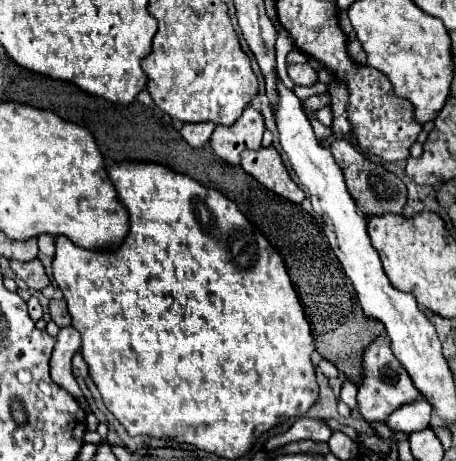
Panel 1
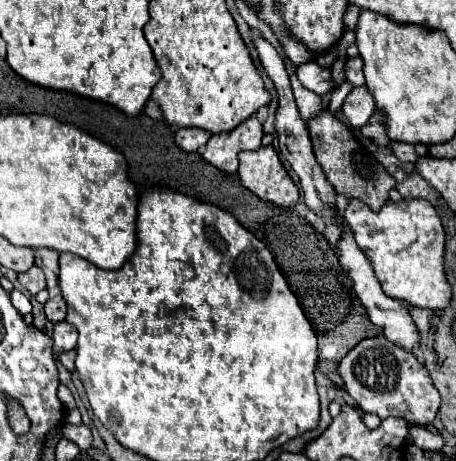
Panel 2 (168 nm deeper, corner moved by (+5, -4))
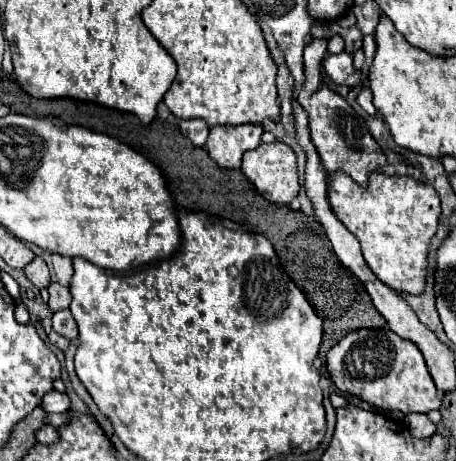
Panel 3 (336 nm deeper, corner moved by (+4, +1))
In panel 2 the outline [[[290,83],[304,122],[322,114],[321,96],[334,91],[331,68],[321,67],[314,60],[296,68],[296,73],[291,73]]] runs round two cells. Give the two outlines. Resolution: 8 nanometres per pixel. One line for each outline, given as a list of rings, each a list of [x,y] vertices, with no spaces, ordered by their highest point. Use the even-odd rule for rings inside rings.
[[[312,60],[296,68],[299,82],[308,91],[313,91],[317,95],[325,95],[334,91],[334,81],[330,67],[321,67]]]
[[[291,73],[290,83],[294,94],[296,107],[298,108],[300,118],[304,122],[310,122],[311,118],[315,118],[317,115],[322,114],[322,101],[321,96],[308,91],[307,88],[299,82],[297,74]]]

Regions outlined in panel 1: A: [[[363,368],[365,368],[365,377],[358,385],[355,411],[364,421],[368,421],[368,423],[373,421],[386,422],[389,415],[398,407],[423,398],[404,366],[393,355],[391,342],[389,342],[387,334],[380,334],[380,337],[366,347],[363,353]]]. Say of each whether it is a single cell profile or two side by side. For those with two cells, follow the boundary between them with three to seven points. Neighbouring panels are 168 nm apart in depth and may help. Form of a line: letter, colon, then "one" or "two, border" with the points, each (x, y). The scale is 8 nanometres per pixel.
A: one

